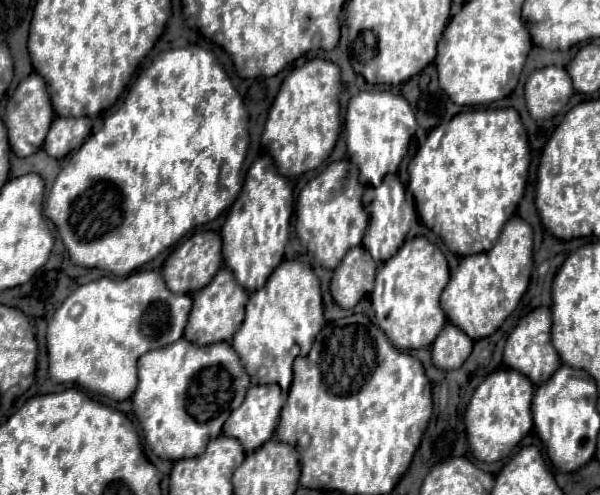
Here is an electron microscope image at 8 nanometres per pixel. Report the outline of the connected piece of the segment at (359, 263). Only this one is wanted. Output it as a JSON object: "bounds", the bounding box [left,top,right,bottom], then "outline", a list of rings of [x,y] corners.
{"bounds":[330,245,376,309],"outline":[[[362,245],[350,249],[330,281],[334,301],[342,309],[352,309],[366,293],[370,293],[372,273],[376,273],[376,263],[370,253],[366,253]]]}

